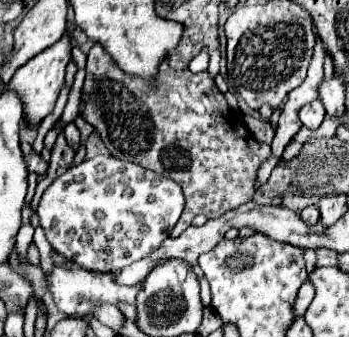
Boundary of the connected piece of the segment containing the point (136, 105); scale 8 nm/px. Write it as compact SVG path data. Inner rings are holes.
M95 43L87 55L87 77L83 87L83 101L85 101L85 121L91 123L109 153L121 161L133 161L141 165L143 169L151 169L157 175L165 175L181 185L185 193L185 206L177 225L171 231L171 237L177 237L183 233L195 215L206 215L209 219L221 217L221 213L227 213L229 209L235 209L237 205L243 205L245 201L251 201L255 193L255 177L259 165L269 157L271 149L265 143L259 143L243 125L243 119L229 109L223 93L215 87L213 77L209 71L191 73L189 69L171 69L169 67L169 55L165 61L161 61L159 71L153 79L153 85L147 85L143 77L135 77L131 73L121 71L115 61L109 57L109 53ZM241 125L243 125L243 155L235 153L233 141L239 141L241 137Z

